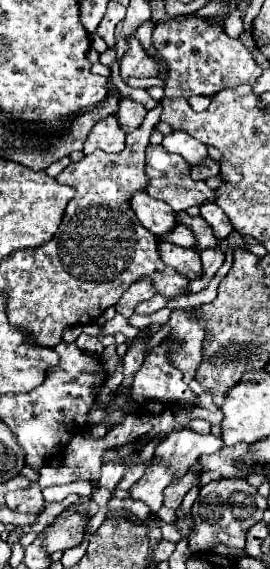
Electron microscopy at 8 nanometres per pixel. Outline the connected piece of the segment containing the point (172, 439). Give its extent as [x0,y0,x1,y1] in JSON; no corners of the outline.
[130,429,224,513]

